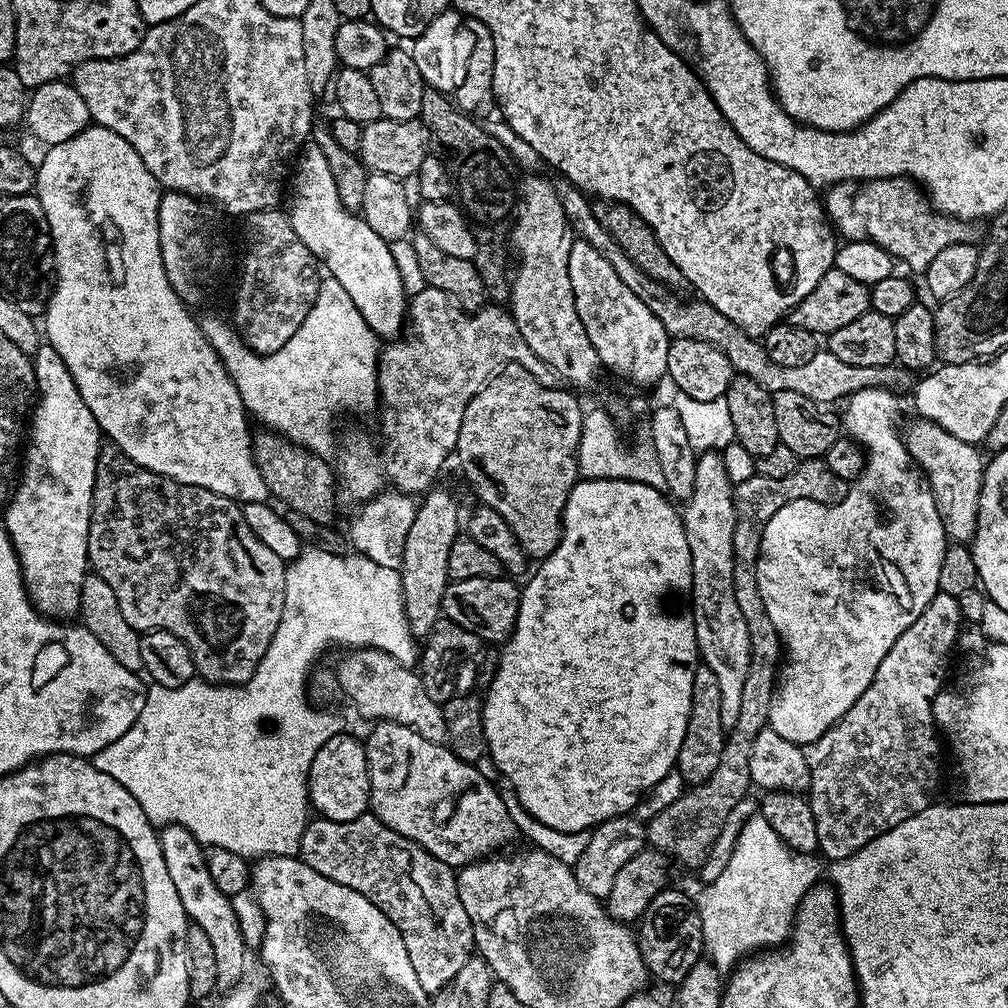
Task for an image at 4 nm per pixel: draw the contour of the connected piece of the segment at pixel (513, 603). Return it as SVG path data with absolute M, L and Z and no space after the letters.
M504 576L453 580L446 586L443 615L473 632L485 645L503 645L512 635L520 609L521 589L515 583L515 579Z

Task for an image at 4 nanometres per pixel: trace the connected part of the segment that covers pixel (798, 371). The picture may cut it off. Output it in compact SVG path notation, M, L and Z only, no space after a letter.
M563 178L557 179L553 185L559 200L562 202L564 217L567 218L573 233L579 239L594 246L606 258L610 266L613 266L614 272L618 274L622 284L629 287L638 298L642 299L642 302L649 306L651 312L662 322L662 326L668 332L669 337L673 339L688 337L698 341L710 342L726 354L733 369L739 375L748 376L768 392L792 390L794 393L802 394L803 397L808 397L817 404L825 406L834 404L836 400L837 402L841 401L862 389L901 390L900 388L908 386L910 388L913 385L913 373L899 364L884 365L882 367L852 366L835 357L827 348L820 348L810 361L798 366L788 367L774 363L769 359L765 345L759 339L745 334L736 323L730 322L724 314L719 313L707 301L699 298L691 298L692 300L685 301L678 296L680 294L677 291L650 278L642 271L618 246L618 242L614 241L609 231L598 222L593 203L579 188L574 187L572 183Z

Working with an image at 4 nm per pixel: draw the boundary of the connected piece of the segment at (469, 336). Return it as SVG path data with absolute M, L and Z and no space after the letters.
M426 287L421 293L413 295L407 305L406 327L402 335L383 345L378 361L378 417L380 432L384 435L384 441L380 444L383 450L375 452L371 438L364 432L356 432L339 441L338 480L343 491L345 488L359 502L373 499L389 486L405 494L427 493L437 483L436 475L447 462L448 455L451 457L456 451L458 430L462 430L462 414L466 414L470 398L481 392L489 378L500 369L507 364L519 363L527 366L538 382L550 385L557 383L556 373L538 358L538 354L534 354L534 350L530 350L530 346L526 346L522 334L518 334L518 326L507 307L485 306L471 313L464 311L450 294L437 288Z

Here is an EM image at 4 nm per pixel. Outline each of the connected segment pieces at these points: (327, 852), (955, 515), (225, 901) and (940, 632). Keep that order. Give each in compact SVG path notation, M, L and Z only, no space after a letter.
M365 814L350 822L313 819L302 834L298 856L318 874L370 898L398 926L422 990L435 994L444 991L473 955L472 927L458 898L457 873L427 854L404 856L416 851L412 840L390 830L377 816Z
M914 420L913 424L906 428L908 452L926 477L928 487L932 489L945 536L957 544L968 544L976 533L976 515L986 467L985 461L980 461L980 448L956 438L932 420Z
M170 824L161 827L158 835L162 846L162 858L166 858L166 870L174 882L174 890L178 890L178 898L182 898L182 906L189 921L195 927L201 928L214 945L214 963L218 965L217 989L233 988L244 977L246 971L246 945L232 910L232 901L229 896L222 894L222 890L218 890L208 869L204 848L194 838L194 834L190 834L190 830Z
M942 591L936 592L934 598L930 598L926 610L922 610L922 614L918 614L916 621L902 634L902 638L898 638L894 642L894 646L890 646L886 658L882 658L870 686L866 686L864 693L858 698L858 702L854 702L854 706L850 706L850 710L846 710L846 714L842 714L842 718L832 725L832 729L826 734L822 734L822 738L818 738L811 746L804 748L804 757L810 766L812 775L810 803L818 830L819 851L825 852L830 858L829 861L845 860L848 856L852 856L858 850L862 850L862 846L866 846L886 830L898 826L898 822L906 822L906 818L926 810L937 799L936 787L940 784L940 744L942 748L942 740L938 735L936 719L932 713L932 699L945 687L944 675L947 674L948 667L952 664L952 651L954 653L957 651L958 641L962 635L960 624L962 625L962 617L959 599Z

